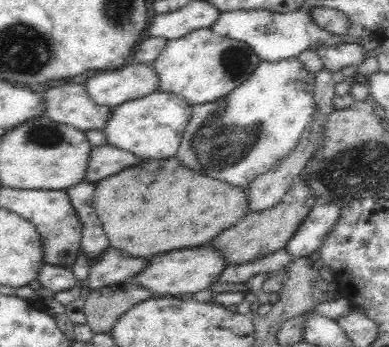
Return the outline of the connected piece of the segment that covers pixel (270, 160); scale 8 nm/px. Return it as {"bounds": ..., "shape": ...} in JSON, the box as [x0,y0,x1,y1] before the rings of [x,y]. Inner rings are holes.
{"bounds":[176,58,315,188],"shape":[[[297,58],[280,62],[262,61],[248,80],[224,98],[193,106],[191,120],[183,132],[176,157],[197,174],[225,180],[233,185],[245,184],[240,187],[246,188],[257,175],[265,174],[279,160],[283,160],[297,146],[297,142],[301,141],[314,114],[315,82],[315,73],[306,68]],[[299,80],[304,81],[303,90],[296,88]]]}

